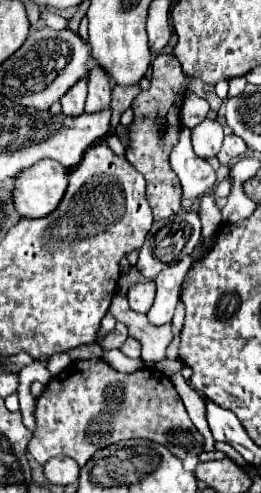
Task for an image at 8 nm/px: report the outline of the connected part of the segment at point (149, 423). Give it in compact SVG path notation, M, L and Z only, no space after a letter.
M103 359L73 361L55 375L35 401L35 425L35 435L27 451L41 465L57 455L71 457L79 465L85 465L97 449L135 437L161 443L179 459L203 451L203 437L189 419L167 375L147 367L125 375L111 369Z

